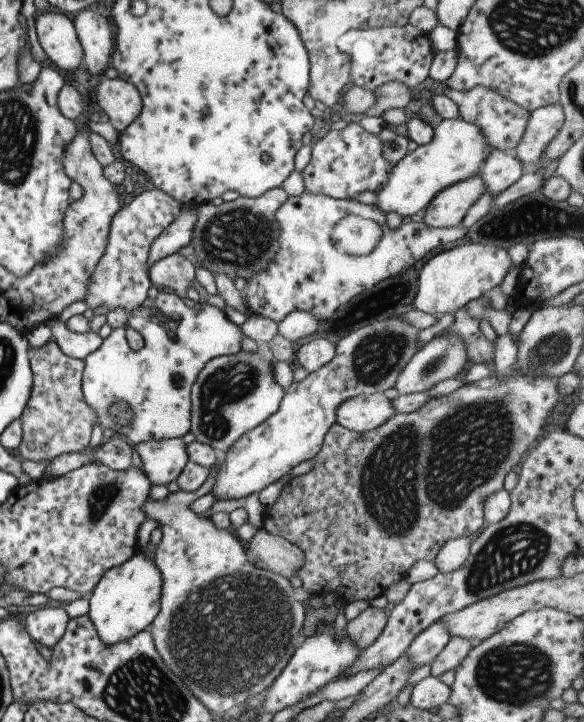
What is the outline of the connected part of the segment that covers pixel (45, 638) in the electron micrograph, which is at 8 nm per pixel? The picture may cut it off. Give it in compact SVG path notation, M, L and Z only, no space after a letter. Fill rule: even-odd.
M57 604L55 607L50 606L31 612L25 620L25 631L30 638L50 649L64 636L69 616L65 608Z

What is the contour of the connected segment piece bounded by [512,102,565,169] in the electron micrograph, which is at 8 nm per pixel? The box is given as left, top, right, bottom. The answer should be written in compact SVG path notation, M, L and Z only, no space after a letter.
M560 102L534 109L530 112L524 138L512 154L527 169L538 167L546 146L560 132L564 121L564 111Z

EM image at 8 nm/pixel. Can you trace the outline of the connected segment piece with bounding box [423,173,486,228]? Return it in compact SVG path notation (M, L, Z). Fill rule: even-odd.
M480 173L468 180L457 182L447 186L430 200L430 204L424 208L423 222L429 227L448 228L462 222L466 212L470 210L482 194L486 192L486 186L482 182Z

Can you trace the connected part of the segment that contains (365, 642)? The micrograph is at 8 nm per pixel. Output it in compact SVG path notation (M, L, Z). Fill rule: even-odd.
M371 605L345 626L346 634L358 648L369 647L381 635L387 623L389 609L380 610Z

